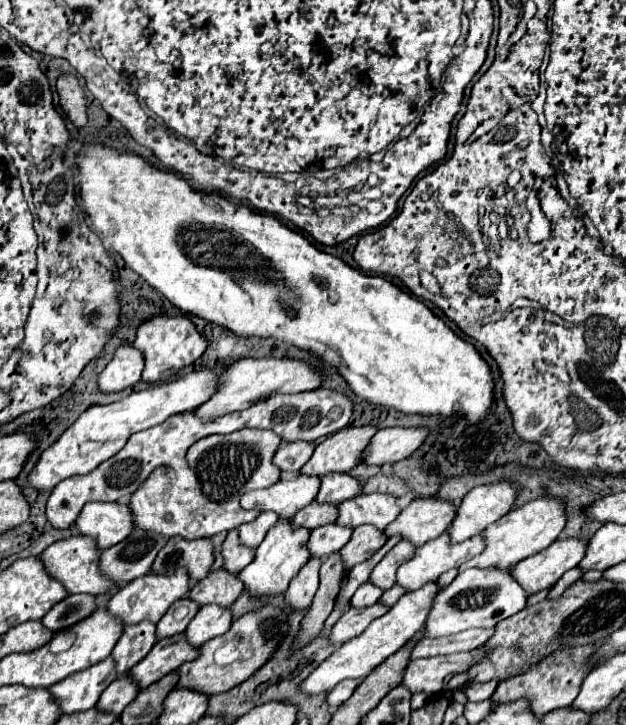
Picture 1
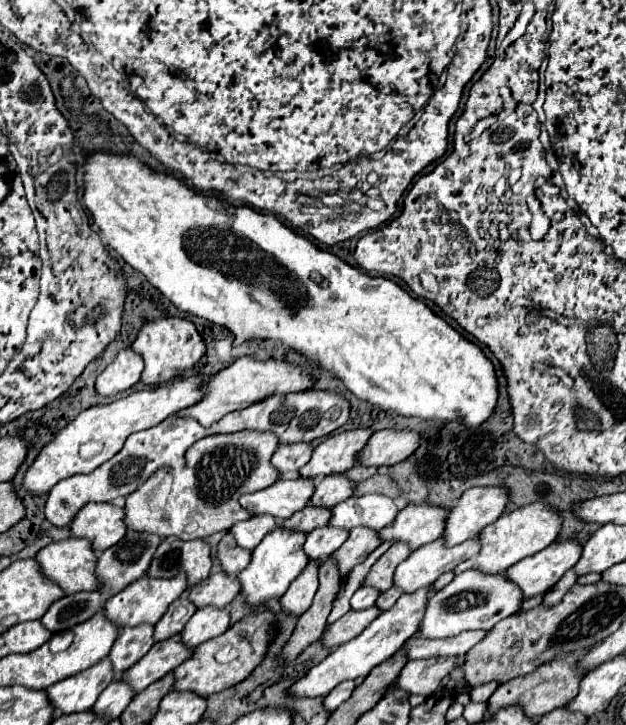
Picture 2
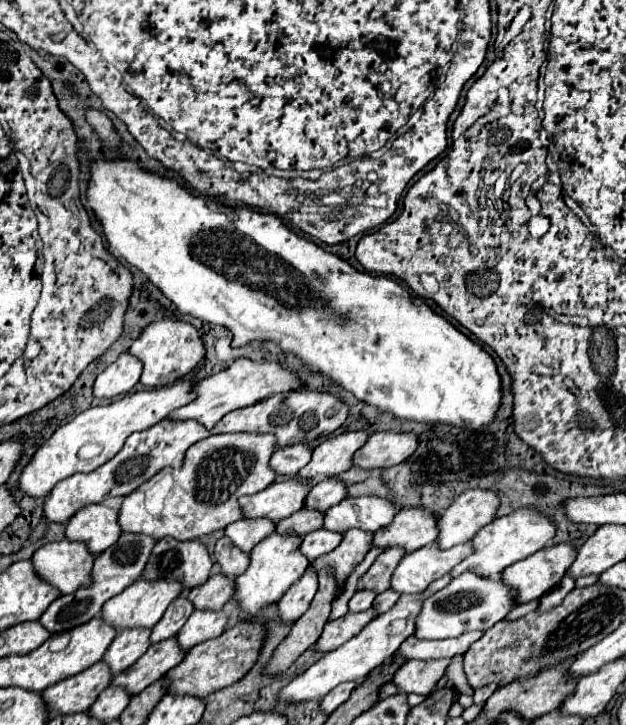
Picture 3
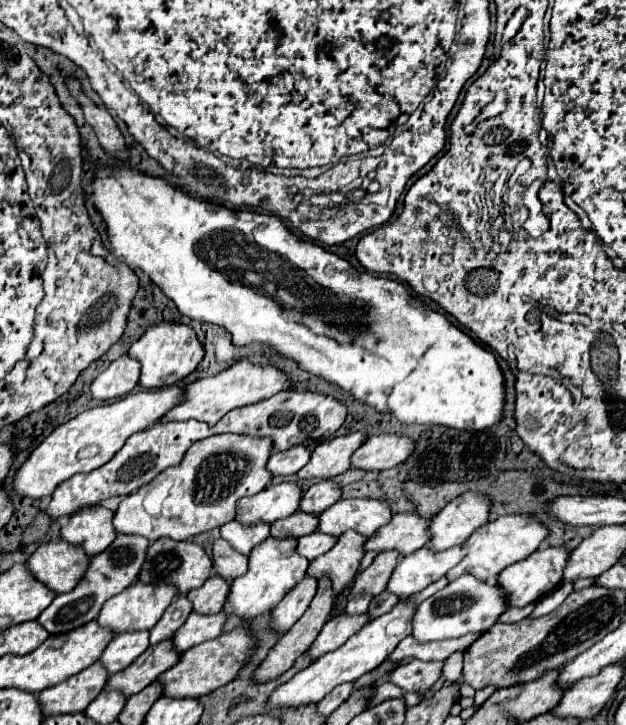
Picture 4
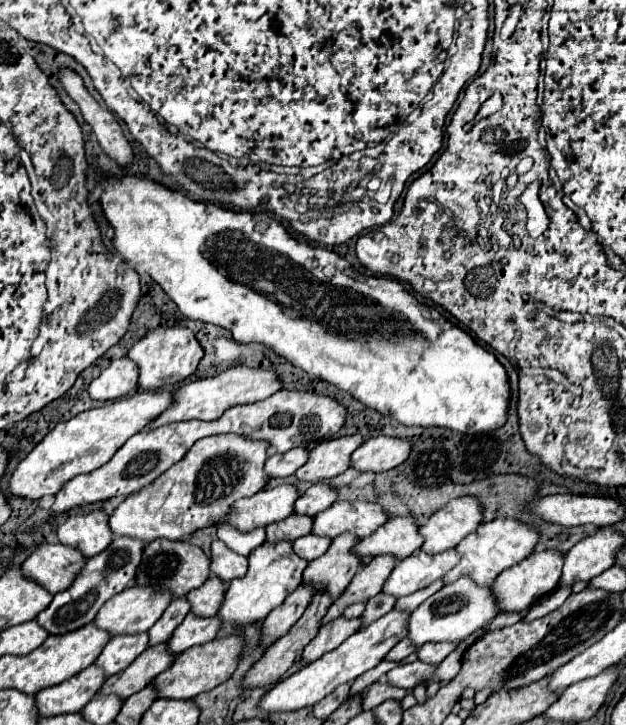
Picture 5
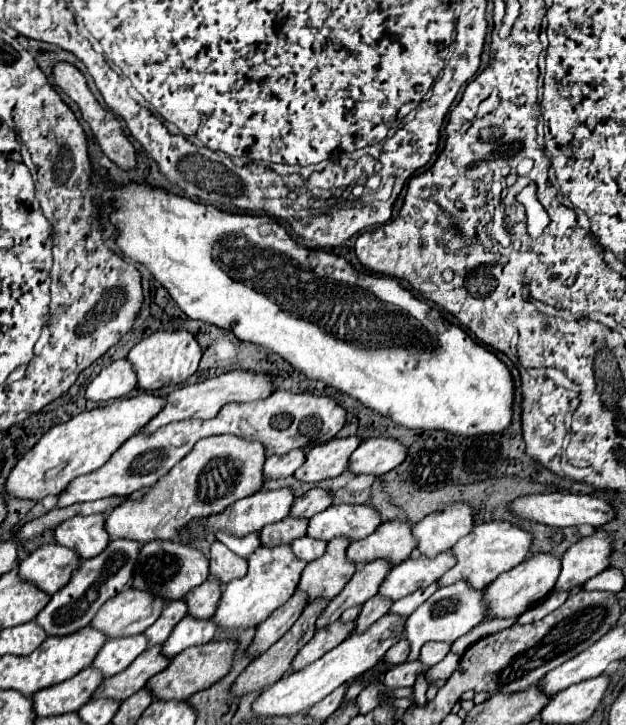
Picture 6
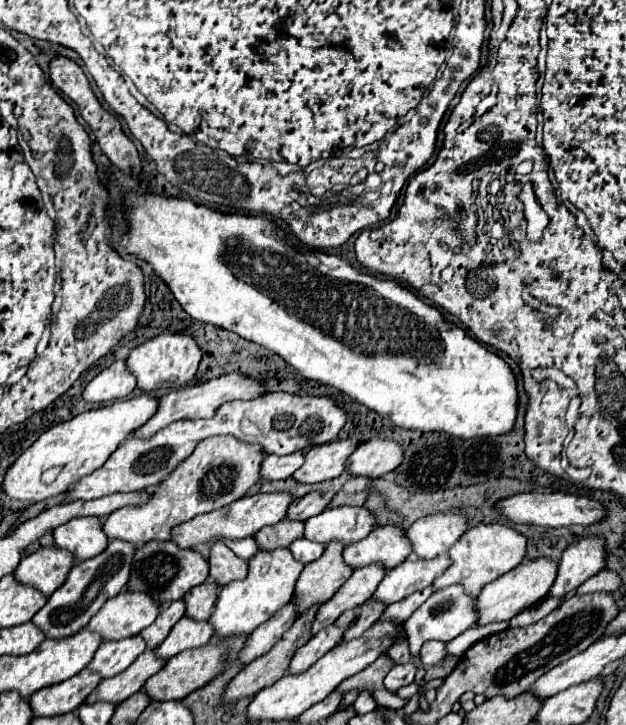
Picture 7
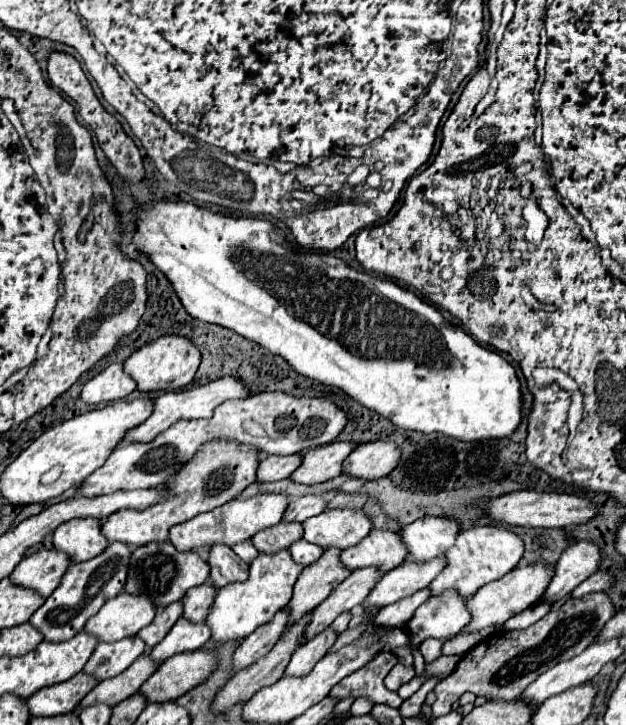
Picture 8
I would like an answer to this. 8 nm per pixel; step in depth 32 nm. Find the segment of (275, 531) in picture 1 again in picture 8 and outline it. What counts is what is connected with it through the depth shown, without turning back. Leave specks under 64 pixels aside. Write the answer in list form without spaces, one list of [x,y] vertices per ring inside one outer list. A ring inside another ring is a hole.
[[[280,550],[274,554],[258,554],[254,562],[250,562],[250,574],[246,582],[232,582],[218,590],[212,610],[206,618],[206,624],[212,630],[212,640],[224,644],[228,640],[240,640],[250,636],[258,626],[270,622],[270,618],[282,610],[290,602],[290,594],[296,578],[300,576],[304,566],[292,562],[288,550]]]

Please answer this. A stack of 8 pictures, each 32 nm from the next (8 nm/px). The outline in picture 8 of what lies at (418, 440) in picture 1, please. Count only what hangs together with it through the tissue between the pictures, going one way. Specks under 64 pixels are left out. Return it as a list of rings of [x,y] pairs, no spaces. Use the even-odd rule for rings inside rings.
[[[366,442],[358,444],[356,450],[344,460],[344,472],[354,478],[378,480],[394,470],[400,462],[400,450],[394,442]]]

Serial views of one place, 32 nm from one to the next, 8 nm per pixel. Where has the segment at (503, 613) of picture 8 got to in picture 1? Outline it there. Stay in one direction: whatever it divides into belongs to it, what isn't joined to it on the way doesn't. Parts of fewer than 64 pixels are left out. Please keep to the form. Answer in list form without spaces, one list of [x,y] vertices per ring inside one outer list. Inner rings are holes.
[[[558,538],[532,558],[518,562],[512,568],[512,574],[528,594],[540,592],[554,586],[564,572],[578,566],[586,554],[586,546],[588,540],[582,538]]]

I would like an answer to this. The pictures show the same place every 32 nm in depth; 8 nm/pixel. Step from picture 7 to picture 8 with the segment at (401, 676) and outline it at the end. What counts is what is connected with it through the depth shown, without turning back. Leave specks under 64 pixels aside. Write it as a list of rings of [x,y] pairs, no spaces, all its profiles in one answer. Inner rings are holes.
[[[396,664],[388,676],[384,678],[384,686],[388,690],[398,690],[402,684],[410,682],[414,678],[414,666],[404,666],[404,664]]]

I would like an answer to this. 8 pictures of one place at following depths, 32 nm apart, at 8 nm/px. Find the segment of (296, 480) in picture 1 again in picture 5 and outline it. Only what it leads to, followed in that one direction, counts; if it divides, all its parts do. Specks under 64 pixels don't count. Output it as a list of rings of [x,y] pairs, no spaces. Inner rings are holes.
[[[282,484],[276,488],[260,490],[250,498],[236,500],[232,514],[224,520],[234,524],[238,530],[248,532],[258,526],[268,526],[294,512],[294,502],[298,500],[298,490],[292,484]]]

